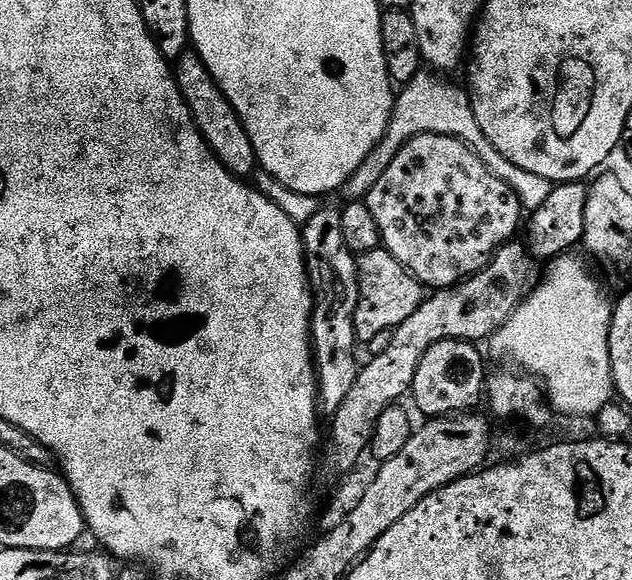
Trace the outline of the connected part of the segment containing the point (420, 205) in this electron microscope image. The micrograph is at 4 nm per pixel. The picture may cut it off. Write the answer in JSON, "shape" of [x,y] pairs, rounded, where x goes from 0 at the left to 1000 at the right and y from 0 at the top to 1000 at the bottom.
{"shape":[[[665,233],[644,243],[644,250],[638,250],[638,257],[631,257],[631,271],[625,271],[625,278],[619,278],[612,298],[606,298],[606,307],[593,317],[593,326],[587,326],[587,333],[581,338],[581,348],[589,371],[593,372],[595,386],[600,388],[608,431],[616,433],[619,443],[625,443],[625,450],[631,450],[631,457],[642,460],[672,498],[720,495],[734,481],[744,481],[747,474],[763,467],[780,448],[780,436],[790,431],[797,419],[807,417],[816,407],[812,403],[823,391],[826,397],[828,391],[828,359],[818,334],[799,312],[783,305],[777,298],[777,291],[771,291],[771,284],[764,284],[764,278],[741,250],[706,233]]]}

